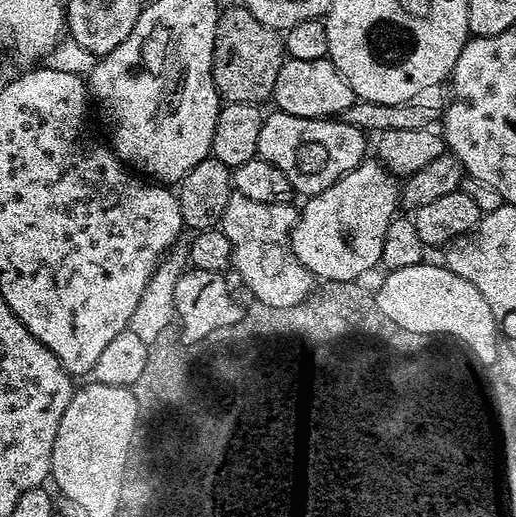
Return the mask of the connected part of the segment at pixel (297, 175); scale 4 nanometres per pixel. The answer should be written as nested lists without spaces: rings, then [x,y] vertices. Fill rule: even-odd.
[[[276,109],[274,113],[268,113],[261,124],[258,157],[269,160],[269,164],[277,164],[277,168],[289,176],[292,191],[299,193],[300,190],[303,196],[325,192],[325,188],[341,180],[341,176],[360,166],[368,157],[368,135],[347,122],[329,118],[302,118],[286,114],[281,109]]]

